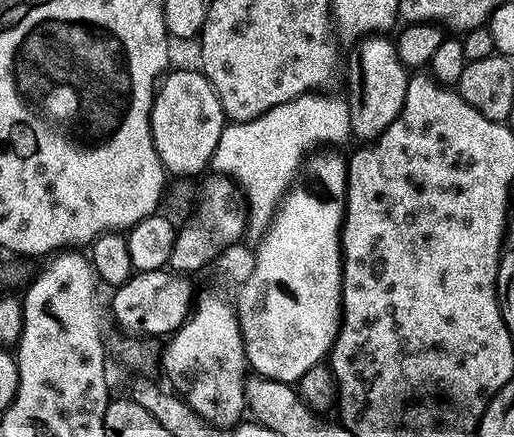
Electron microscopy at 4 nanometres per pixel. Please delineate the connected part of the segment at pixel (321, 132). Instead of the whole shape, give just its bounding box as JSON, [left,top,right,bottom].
[212,92,351,234]

